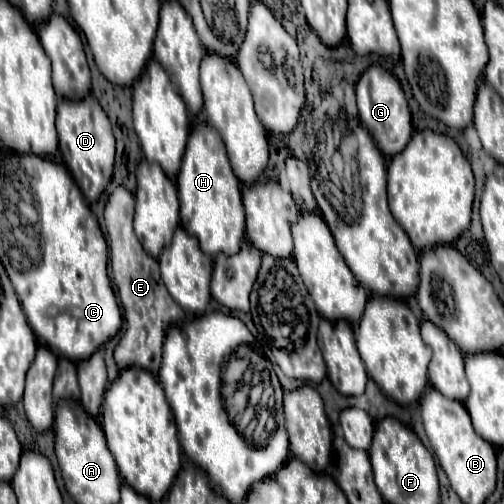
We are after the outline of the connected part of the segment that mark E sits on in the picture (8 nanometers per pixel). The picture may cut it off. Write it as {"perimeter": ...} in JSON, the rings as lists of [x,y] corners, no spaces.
{"perimeter":[[[118,187],[108,197],[106,211],[104,211],[104,223],[106,223],[108,247],[110,247],[110,267],[128,321],[126,333],[118,343],[114,357],[130,359],[126,363],[120,363],[120,369],[142,367],[152,375],[156,375],[160,369],[164,335],[172,325],[184,319],[184,313],[182,309],[178,309],[178,305],[174,305],[174,301],[170,301],[170,293],[166,293],[166,287],[162,285],[162,277],[158,273],[158,261],[142,249],[140,241],[134,235],[132,219],[134,219],[134,195],[124,187]]]}

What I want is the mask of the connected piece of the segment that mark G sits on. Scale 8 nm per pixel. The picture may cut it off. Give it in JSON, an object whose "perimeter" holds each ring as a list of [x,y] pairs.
{"perimeter":[[[372,65],[368,67],[362,77],[356,83],[356,103],[358,103],[358,119],[360,125],[374,137],[378,149],[382,151],[384,157],[394,157],[394,153],[400,153],[406,143],[410,141],[412,135],[412,117],[408,109],[406,95],[396,81],[386,69]]]}

